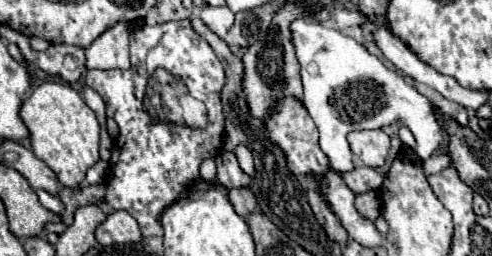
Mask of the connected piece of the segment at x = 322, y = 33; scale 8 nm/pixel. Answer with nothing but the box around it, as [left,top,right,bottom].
[291,17,445,195]

